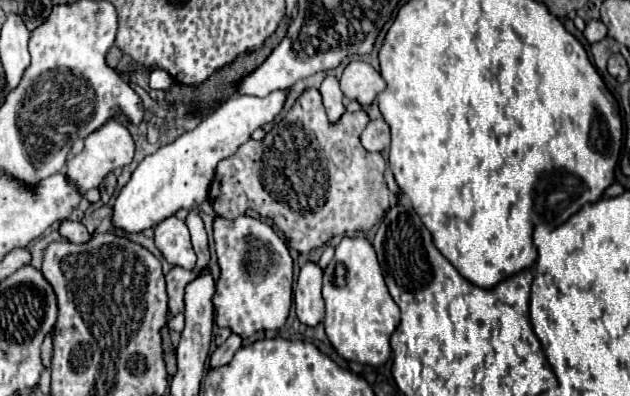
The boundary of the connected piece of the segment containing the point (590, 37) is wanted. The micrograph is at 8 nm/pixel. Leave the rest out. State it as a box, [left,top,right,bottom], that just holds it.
[583,20,607,44]

